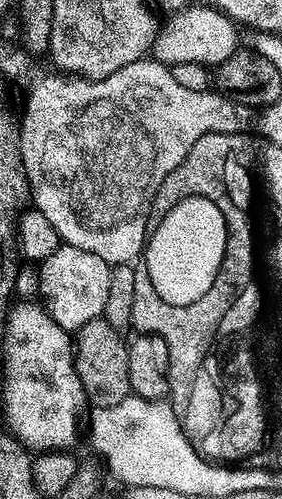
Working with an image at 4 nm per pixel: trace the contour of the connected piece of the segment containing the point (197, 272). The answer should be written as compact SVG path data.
M200 199L190 200L177 207L166 219L161 231L155 234L155 240L147 241L139 266L147 273L155 297L161 303L177 311L181 311L181 307L192 310L193 303L181 303L181 297L187 291L195 293L203 285L208 285L213 272L217 270L224 239L221 216L217 215L217 210L209 206L209 203L201 202Z

